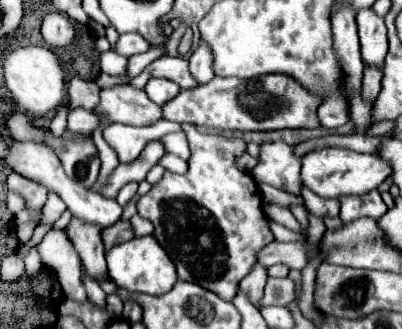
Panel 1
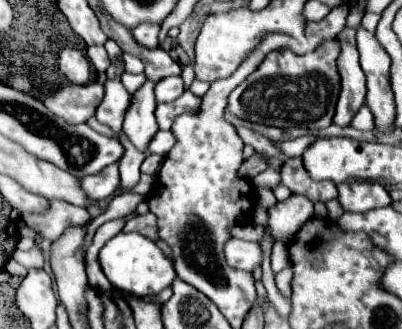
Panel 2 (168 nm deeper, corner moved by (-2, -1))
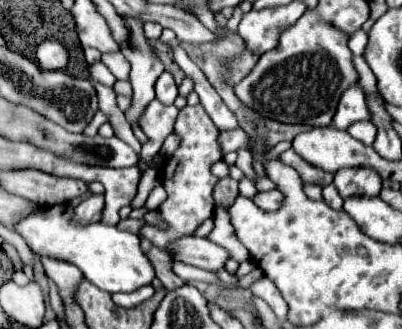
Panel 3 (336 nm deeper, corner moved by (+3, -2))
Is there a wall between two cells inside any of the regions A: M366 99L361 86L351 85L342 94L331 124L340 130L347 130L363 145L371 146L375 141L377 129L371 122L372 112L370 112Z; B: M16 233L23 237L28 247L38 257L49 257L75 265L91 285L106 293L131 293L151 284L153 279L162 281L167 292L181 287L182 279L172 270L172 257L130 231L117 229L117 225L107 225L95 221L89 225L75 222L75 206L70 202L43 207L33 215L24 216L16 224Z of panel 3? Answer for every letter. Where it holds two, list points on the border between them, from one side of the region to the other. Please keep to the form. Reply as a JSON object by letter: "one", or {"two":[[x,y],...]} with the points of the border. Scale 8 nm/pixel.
{"A":{"two":[[370,121],[358,120],[346,129]]},"B":{"two":[[141,238],[140,246],[142,252],[151,264],[155,277]]}}

